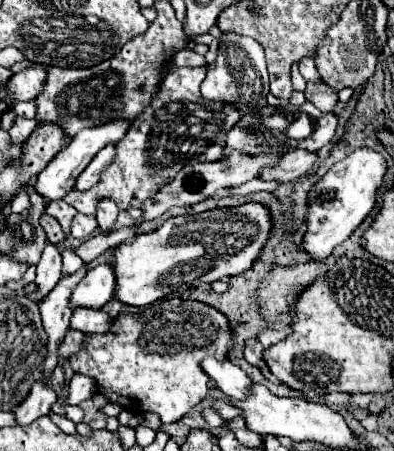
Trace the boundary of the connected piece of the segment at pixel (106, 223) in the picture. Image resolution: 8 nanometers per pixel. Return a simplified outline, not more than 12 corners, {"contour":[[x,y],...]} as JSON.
{"contour":[[112,199],[98,203],[96,221],[100,229],[112,231],[118,205]]}

